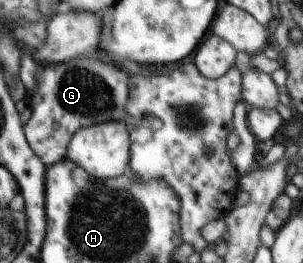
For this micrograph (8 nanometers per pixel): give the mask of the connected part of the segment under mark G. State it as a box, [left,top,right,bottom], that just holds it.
[23,56,129,166]

